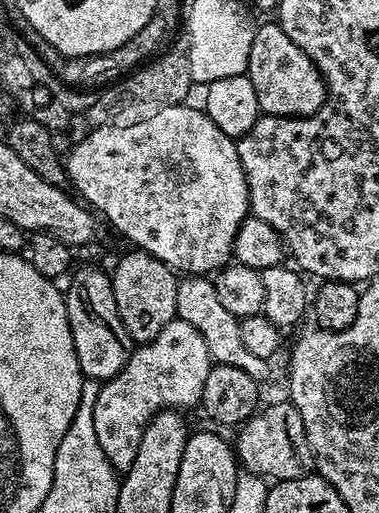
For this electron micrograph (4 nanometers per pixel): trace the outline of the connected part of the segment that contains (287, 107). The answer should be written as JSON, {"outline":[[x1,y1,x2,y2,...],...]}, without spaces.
{"outline":[[259,25,254,32,248,76,256,88,256,100,263,115,275,114,281,118,306,118,326,102,326,84,322,74,302,49,285,33,281,25]]}

